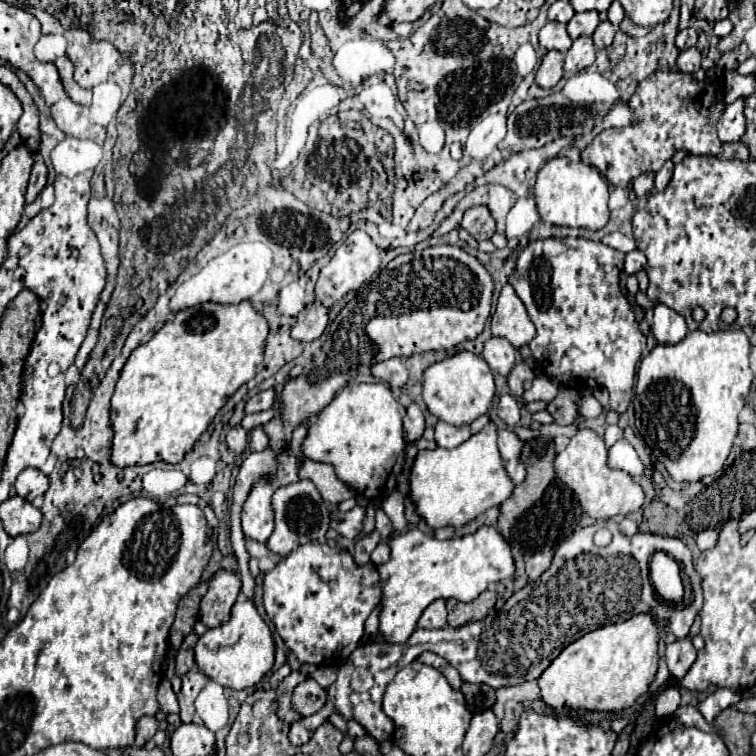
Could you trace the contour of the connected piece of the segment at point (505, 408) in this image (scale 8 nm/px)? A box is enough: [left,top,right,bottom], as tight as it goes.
[497,394,519,428]

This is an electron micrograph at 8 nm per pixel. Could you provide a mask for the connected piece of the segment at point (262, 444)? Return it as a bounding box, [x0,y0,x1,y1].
[249,426,269,452]

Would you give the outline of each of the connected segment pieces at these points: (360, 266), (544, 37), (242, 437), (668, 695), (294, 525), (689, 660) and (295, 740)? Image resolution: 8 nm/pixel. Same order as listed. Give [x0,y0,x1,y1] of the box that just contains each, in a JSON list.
[[315,230,381,308],[539,22,571,54],[227,426,247,454],[655,688,681,718],[267,480,329,556],[667,636,697,680],[289,702,335,746]]

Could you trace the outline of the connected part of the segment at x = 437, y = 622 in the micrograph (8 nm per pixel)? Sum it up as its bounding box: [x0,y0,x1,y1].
[419,600,447,628]

